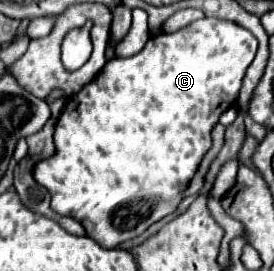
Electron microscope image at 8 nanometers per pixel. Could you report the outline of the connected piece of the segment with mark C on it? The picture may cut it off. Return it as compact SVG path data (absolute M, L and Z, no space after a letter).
M201 18L177 32L171 34L163 34L163 36L153 36L149 38L149 42L145 44L145 48L129 58L113 58L105 64L105 68L87 84L83 86L79 92L71 94L67 98L67 104L55 124L55 132L53 132L53 142L55 142L55 156L49 156L47 160L41 160L35 164L33 170L33 178L36 182L51 192L51 208L55 212L59 212L61 216L71 216L75 220L79 220L89 238L93 238L95 242L99 242L105 248L115 248L125 240L137 238L139 234L143 234L151 224L155 224L157 220L165 218L167 214L173 214L179 204L181 204L181 194L183 190L189 186L191 178L195 176L205 152L211 148L211 130L219 124L219 116L233 106L233 102L239 98L239 90L241 90L241 82L243 76L249 68L249 64L253 62L257 54L257 38L245 30L243 26L229 22L229 20L219 20L219 18Z

